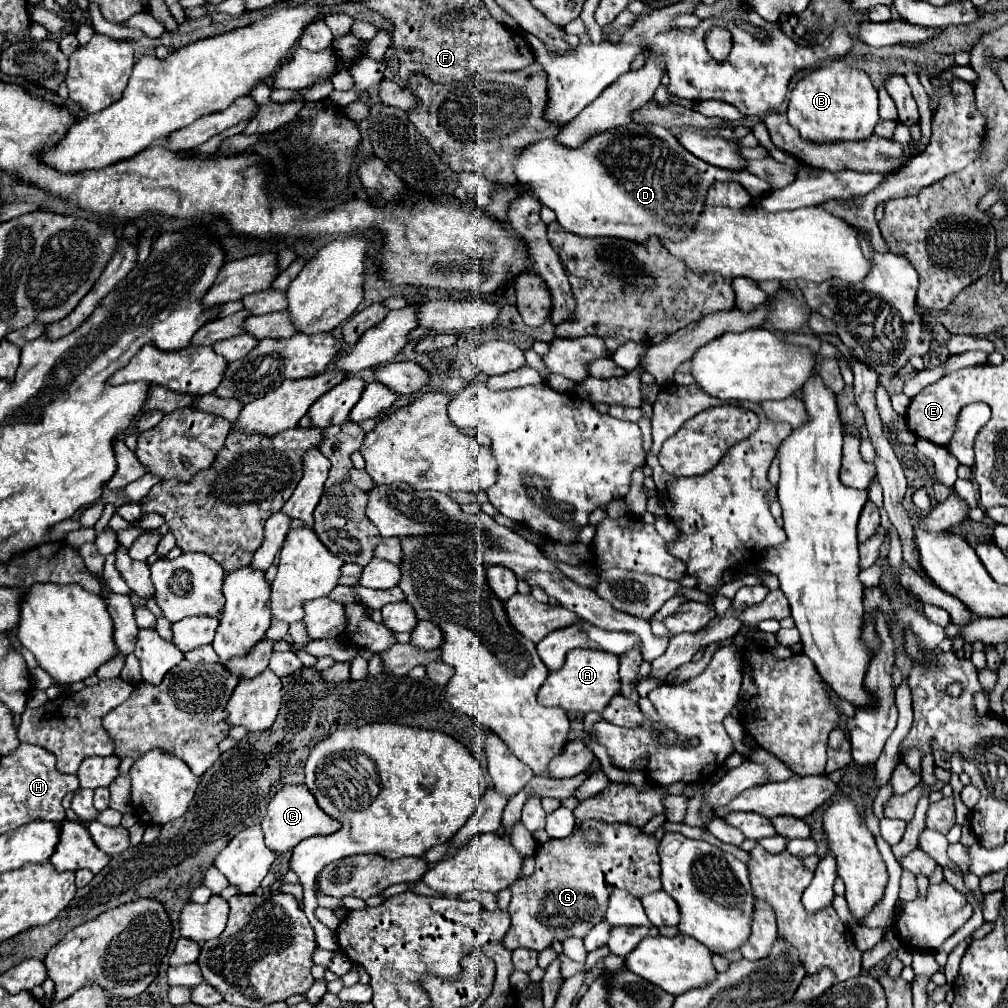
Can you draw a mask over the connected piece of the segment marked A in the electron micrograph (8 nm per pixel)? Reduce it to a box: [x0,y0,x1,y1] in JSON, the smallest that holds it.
[538,650,620,712]

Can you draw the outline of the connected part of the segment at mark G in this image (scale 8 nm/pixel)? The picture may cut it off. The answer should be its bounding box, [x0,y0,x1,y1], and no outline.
[504,820,662,952]

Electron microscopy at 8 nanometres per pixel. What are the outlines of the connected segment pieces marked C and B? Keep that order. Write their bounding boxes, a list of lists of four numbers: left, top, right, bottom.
[[262,784,340,854],[788,58,878,142]]

